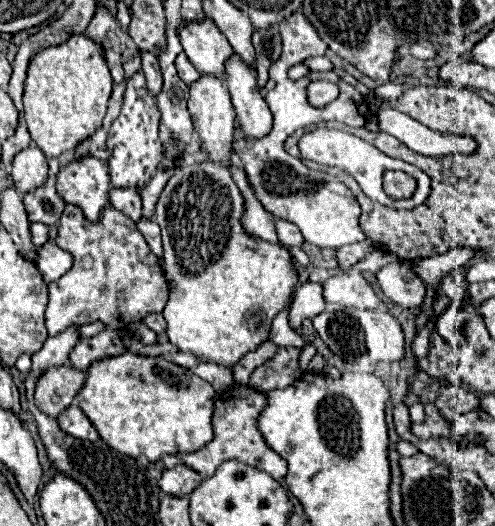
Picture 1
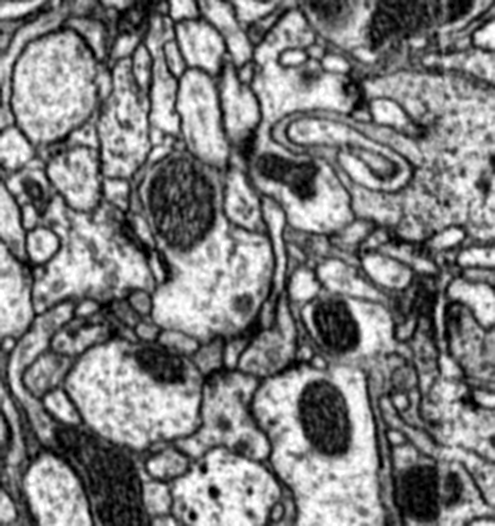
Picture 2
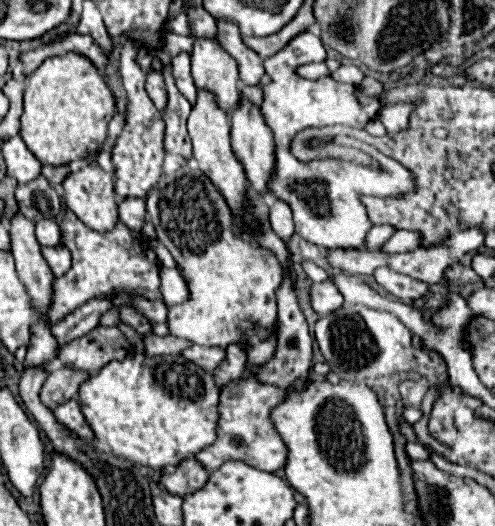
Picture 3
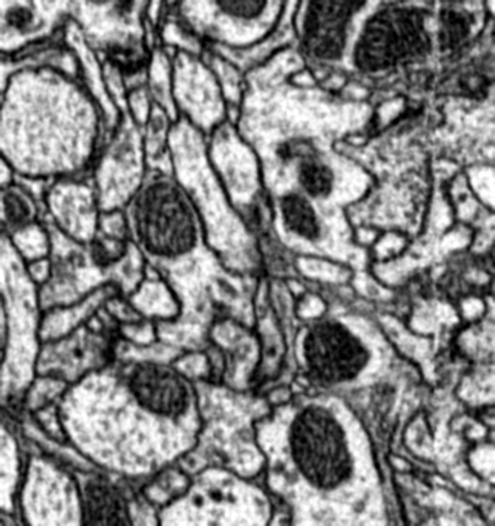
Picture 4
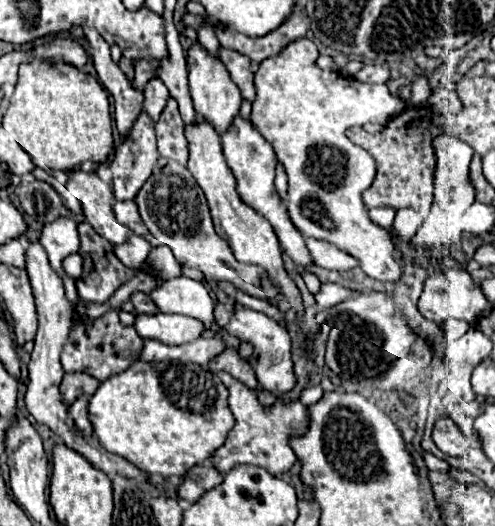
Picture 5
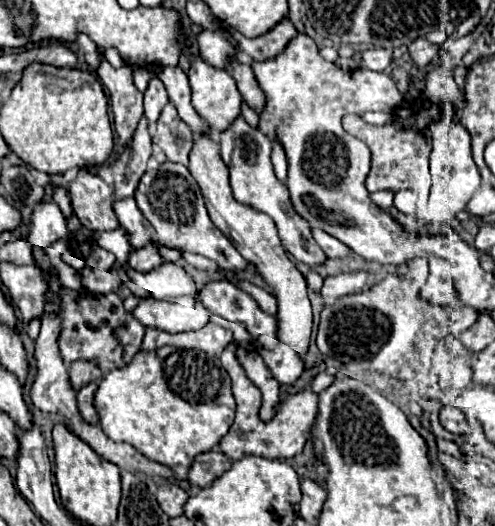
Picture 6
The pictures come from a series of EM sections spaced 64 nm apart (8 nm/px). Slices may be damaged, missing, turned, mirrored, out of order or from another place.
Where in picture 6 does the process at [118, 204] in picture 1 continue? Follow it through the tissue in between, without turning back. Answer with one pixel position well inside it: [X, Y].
[140, 233]

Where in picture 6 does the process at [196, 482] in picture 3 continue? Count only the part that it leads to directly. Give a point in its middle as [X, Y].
[207, 468]

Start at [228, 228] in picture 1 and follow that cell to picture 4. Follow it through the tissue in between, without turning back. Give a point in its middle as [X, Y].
[162, 219]

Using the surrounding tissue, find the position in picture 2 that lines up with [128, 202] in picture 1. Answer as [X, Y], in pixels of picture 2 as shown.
[115, 187]

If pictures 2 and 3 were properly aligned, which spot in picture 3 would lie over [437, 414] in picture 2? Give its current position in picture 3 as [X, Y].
[452, 426]

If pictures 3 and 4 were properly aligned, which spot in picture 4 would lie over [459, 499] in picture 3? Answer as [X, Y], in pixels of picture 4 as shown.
[437, 508]

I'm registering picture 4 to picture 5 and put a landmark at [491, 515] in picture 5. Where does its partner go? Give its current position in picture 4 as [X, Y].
[461, 519]

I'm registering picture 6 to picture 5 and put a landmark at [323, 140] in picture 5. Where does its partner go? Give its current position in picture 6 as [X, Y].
[322, 130]

